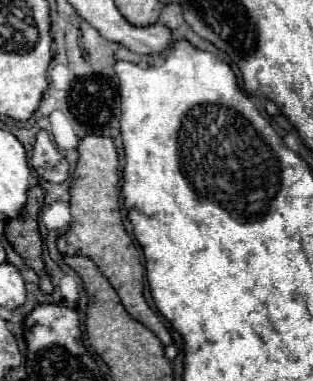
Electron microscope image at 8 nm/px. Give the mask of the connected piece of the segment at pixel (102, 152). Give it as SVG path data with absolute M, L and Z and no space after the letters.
M89 134L79 142L77 150L79 150L79 162L71 180L71 200L69 200L73 220L69 232L57 240L59 252L91 258L99 266L103 276L111 282L111 286L117 290L125 310L135 320L145 324L151 332L155 332L165 346L169 346L173 342L171 330L149 308L143 296L145 268L141 264L139 248L133 244L131 236L127 234L119 212L119 158L115 144L107 136Z

